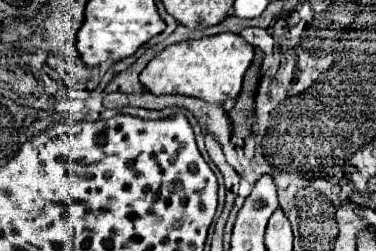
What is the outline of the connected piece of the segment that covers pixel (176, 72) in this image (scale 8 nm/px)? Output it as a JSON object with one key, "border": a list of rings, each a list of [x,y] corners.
{"border":[[[217,33],[211,37],[189,39],[165,47],[155,59],[147,63],[139,75],[145,89],[155,95],[181,93],[201,97],[209,103],[223,103],[229,97],[237,97],[241,91],[243,75],[253,61],[253,47],[237,33]]]}

